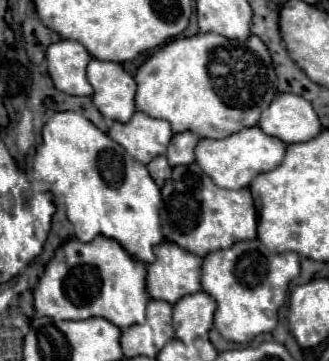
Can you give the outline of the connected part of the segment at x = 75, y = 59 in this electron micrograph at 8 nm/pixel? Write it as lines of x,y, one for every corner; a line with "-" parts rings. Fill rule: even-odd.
58,40
48,46
46,62
54,86
72,96
90,96
92,86
86,80
86,66
90,62
88,50
74,40

